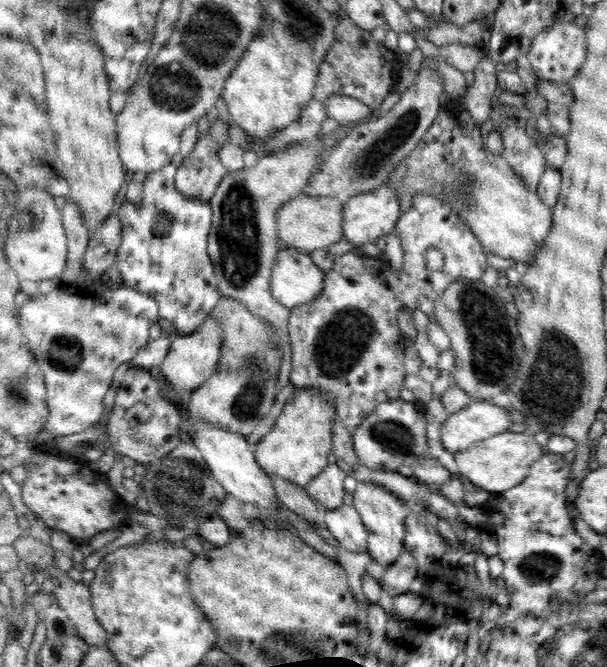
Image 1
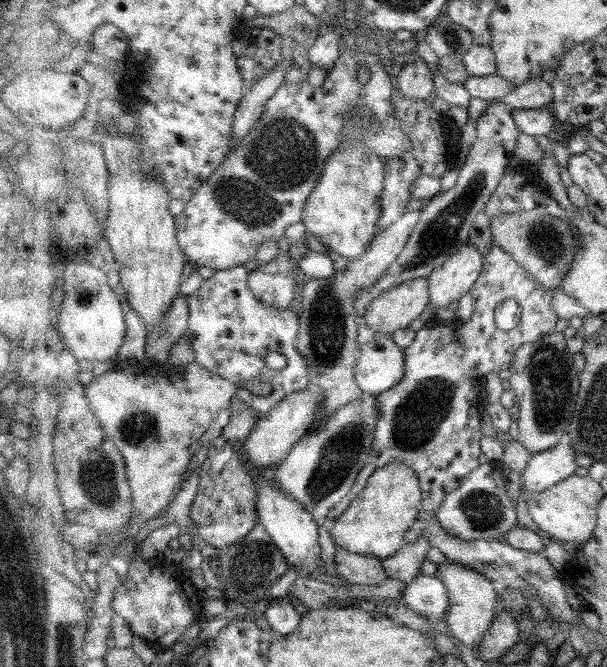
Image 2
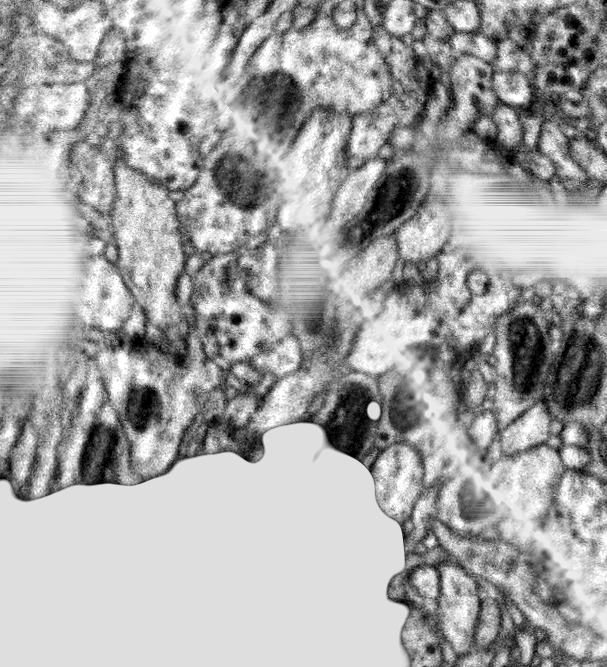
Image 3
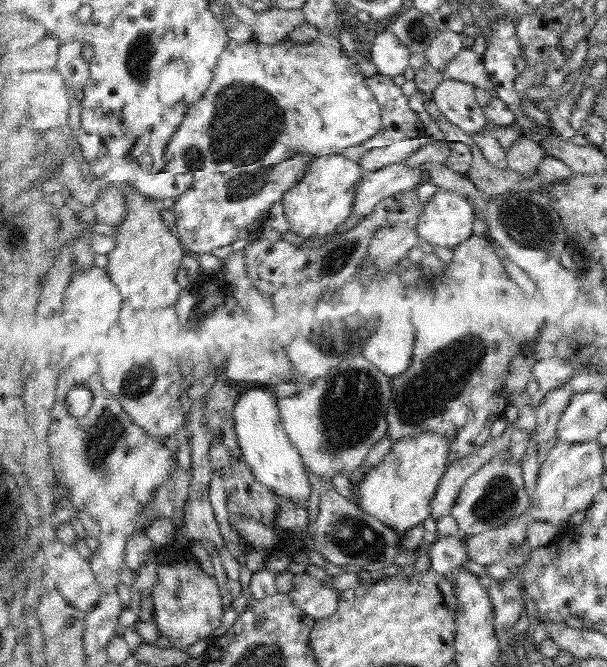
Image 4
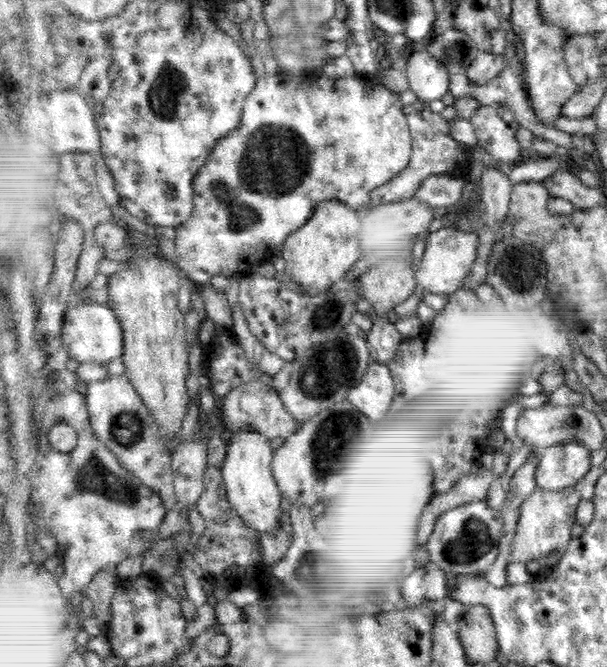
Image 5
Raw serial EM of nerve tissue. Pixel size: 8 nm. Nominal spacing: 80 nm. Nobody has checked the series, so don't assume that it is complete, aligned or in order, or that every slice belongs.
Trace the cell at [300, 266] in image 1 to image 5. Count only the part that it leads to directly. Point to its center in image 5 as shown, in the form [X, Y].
[375, 397]

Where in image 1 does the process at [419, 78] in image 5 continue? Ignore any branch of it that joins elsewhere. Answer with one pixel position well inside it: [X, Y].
[365, 9]

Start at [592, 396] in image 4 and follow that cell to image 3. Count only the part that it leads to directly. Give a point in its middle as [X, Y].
[534, 429]

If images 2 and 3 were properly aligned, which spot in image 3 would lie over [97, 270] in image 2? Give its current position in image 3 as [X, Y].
[96, 243]

